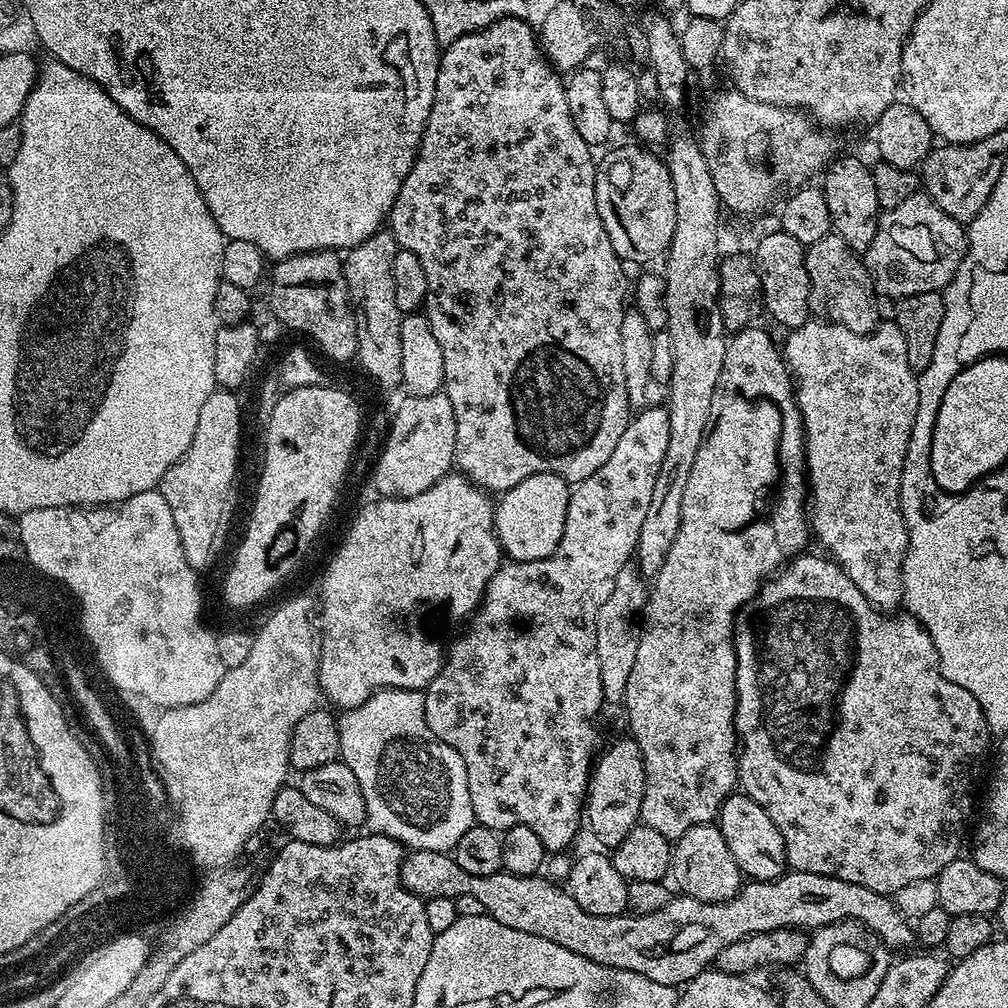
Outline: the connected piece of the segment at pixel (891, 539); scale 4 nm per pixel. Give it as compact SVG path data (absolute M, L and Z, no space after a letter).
M809 318L802 326L791 329L788 336L782 340L784 361L788 364L794 381L796 405L800 407L800 417L804 419L804 458L806 461L806 488L810 493L810 528L820 539L831 559L839 564L840 569L847 574L850 582L862 590L874 607L881 610L896 610L901 607L904 598L904 555L908 547L908 527L902 514L900 505L900 487L902 486L902 470L906 462L906 450L910 446L910 434L914 430L914 418L918 414L918 376L913 372L910 362L906 358L906 338L902 338L902 330L895 322L881 322L873 332L854 334L837 324L823 318Z

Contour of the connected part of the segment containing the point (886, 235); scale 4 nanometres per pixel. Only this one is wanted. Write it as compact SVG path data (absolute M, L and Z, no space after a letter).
M923 191L914 193L902 206L887 209L881 215L874 242L862 253L872 284L881 297L893 296L899 302L910 294L940 292L956 276L968 250L966 228L950 218Z

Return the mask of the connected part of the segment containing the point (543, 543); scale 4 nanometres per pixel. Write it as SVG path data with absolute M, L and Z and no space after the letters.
M534 474L509 492L499 497L494 508L496 536L500 539L503 555L512 562L541 560L558 546L562 530L566 526L566 510L570 485L558 474Z

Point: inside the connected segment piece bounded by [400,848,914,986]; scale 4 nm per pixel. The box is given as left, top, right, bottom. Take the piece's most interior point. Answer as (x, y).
(673, 945)

